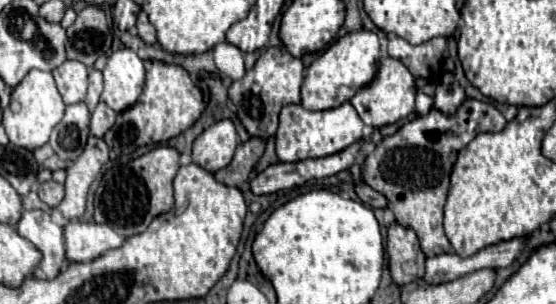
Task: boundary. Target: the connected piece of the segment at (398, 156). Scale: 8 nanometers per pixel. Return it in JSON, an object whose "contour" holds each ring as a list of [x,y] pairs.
{"contour":[[[469,98],[459,108],[455,118],[447,118],[433,108],[427,116],[419,116],[401,126],[397,134],[383,138],[375,152],[367,156],[363,164],[365,184],[387,196],[389,210],[395,212],[397,222],[411,226],[417,232],[425,256],[437,256],[451,250],[451,244],[443,232],[443,204],[449,190],[447,174],[451,174],[457,152],[463,150],[477,134],[499,132],[505,124],[505,116],[493,104]]]}

